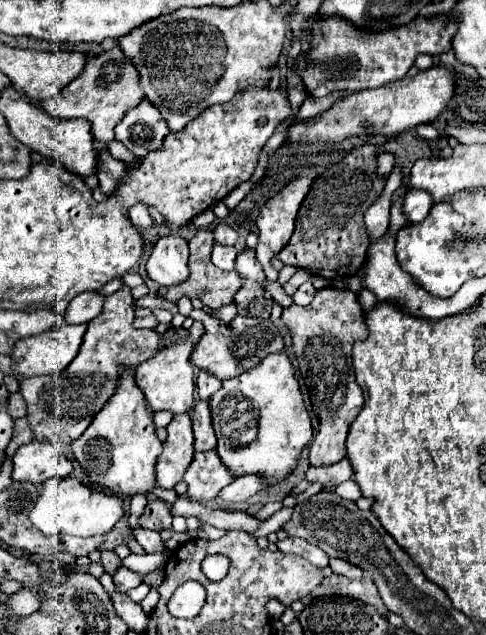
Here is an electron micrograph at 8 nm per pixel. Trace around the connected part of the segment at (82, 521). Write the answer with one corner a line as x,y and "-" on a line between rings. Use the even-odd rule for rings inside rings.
50,478
40,490
40,498
30,512
30,522
48,536
78,536
92,538
102,536
122,518
122,500
118,496
108,496
86,488
78,478

